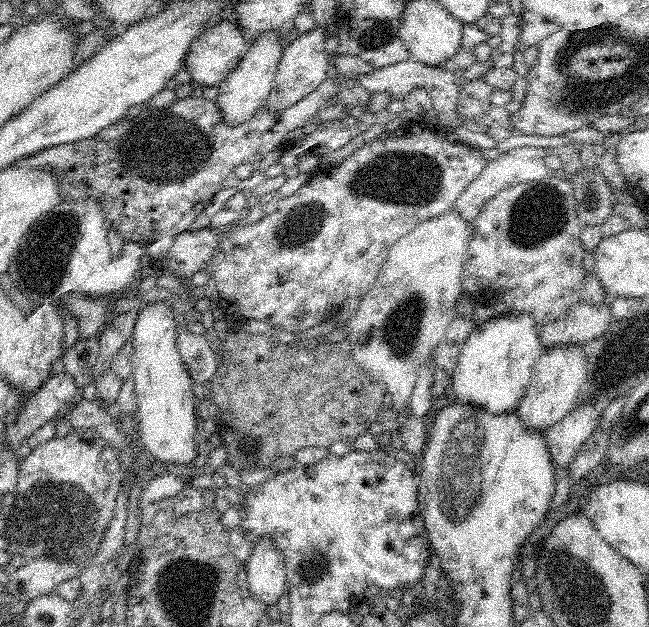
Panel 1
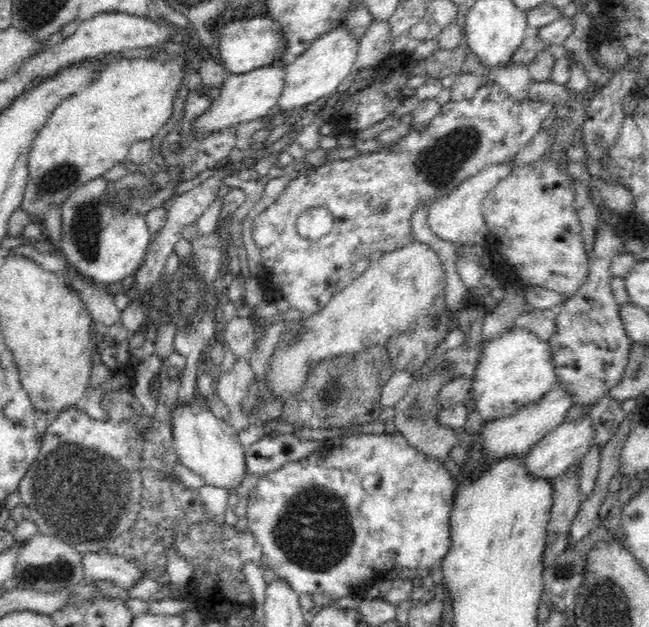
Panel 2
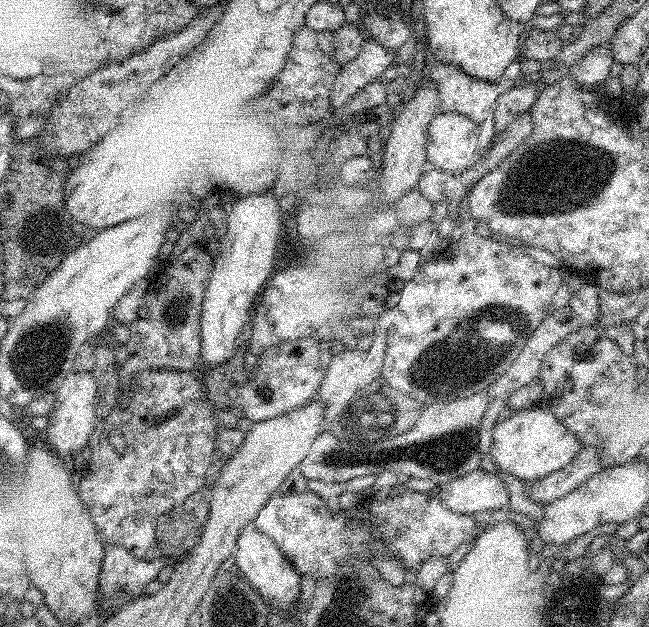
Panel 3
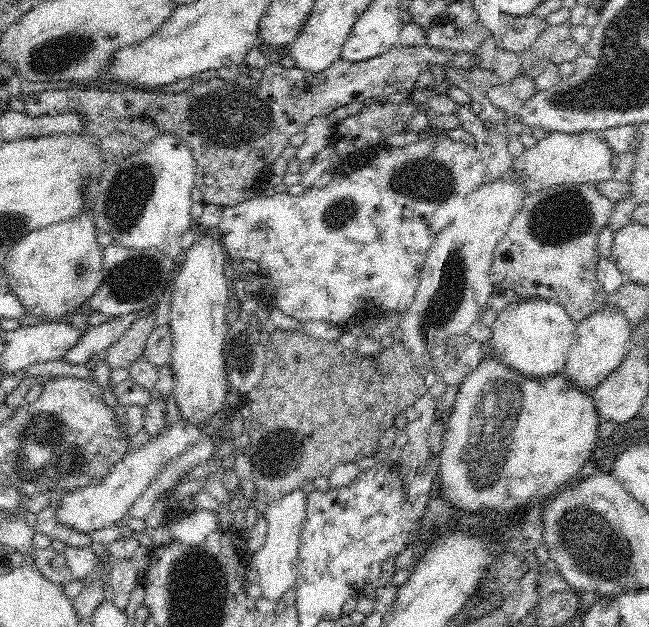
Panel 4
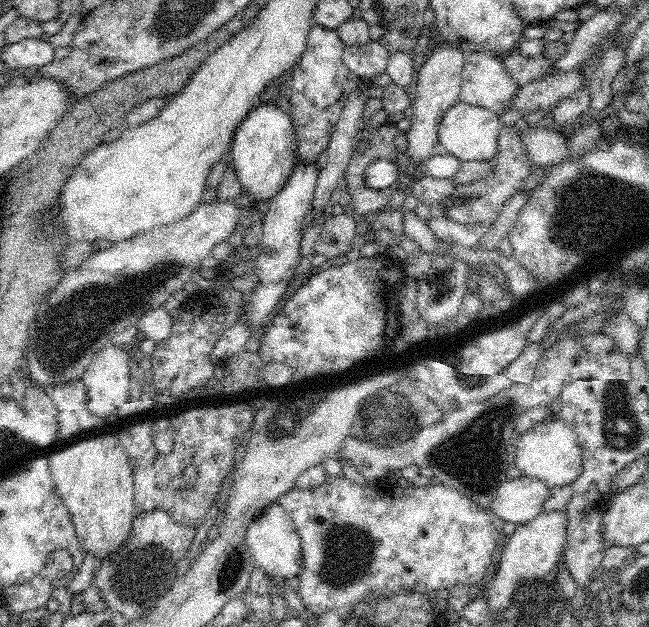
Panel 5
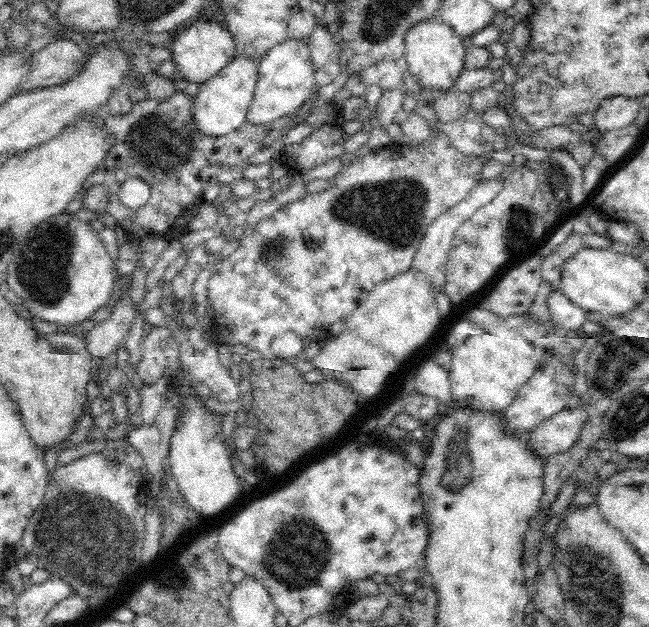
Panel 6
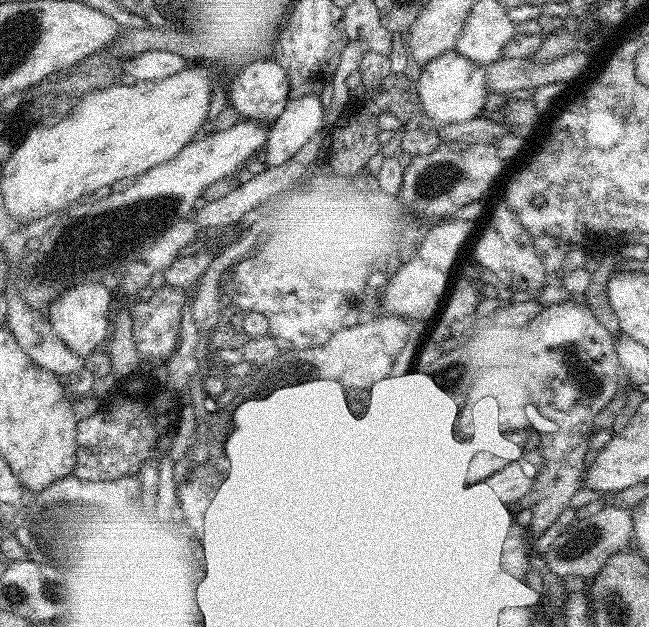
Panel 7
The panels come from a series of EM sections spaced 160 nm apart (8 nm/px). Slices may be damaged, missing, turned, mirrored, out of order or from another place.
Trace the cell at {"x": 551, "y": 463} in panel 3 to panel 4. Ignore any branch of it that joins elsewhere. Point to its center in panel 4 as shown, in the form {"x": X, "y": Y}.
{"x": 534, "y": 338}

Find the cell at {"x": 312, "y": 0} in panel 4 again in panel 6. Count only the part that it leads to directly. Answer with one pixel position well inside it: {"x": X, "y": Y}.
{"x": 204, "y": 48}

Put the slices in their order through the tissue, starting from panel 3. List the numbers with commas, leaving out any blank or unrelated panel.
3, 5, 7, 2, 6, 1, 4

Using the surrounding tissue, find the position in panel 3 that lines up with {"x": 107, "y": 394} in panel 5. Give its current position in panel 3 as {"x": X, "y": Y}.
{"x": 80, "y": 398}

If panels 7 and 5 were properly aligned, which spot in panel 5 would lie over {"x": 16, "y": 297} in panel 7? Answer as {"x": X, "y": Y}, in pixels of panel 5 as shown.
{"x": 44, "y": 344}

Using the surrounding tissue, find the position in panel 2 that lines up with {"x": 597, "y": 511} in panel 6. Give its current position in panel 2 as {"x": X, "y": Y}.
{"x": 609, "y": 519}

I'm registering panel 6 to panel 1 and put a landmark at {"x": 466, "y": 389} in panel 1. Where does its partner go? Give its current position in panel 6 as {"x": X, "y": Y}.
{"x": 463, "y": 375}

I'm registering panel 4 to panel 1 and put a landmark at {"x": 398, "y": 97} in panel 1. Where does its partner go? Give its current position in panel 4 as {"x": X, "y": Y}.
{"x": 471, "y": 81}

